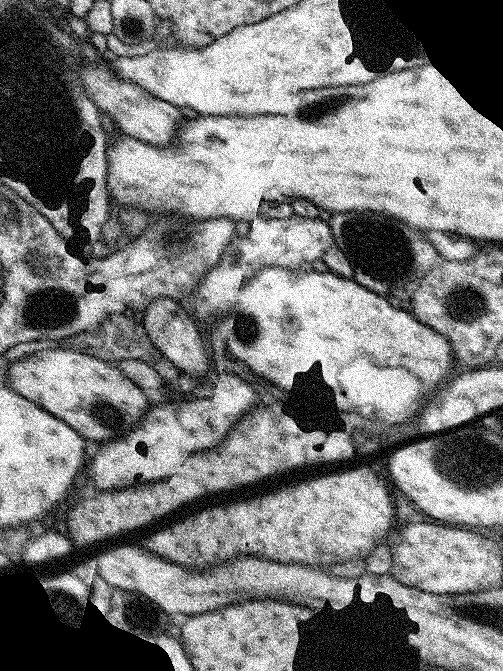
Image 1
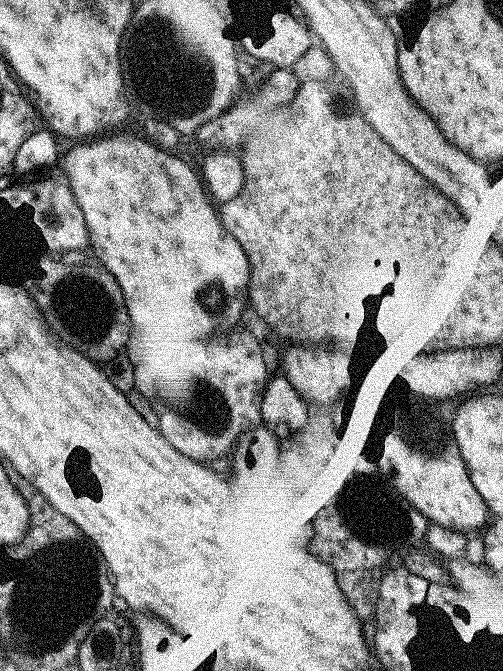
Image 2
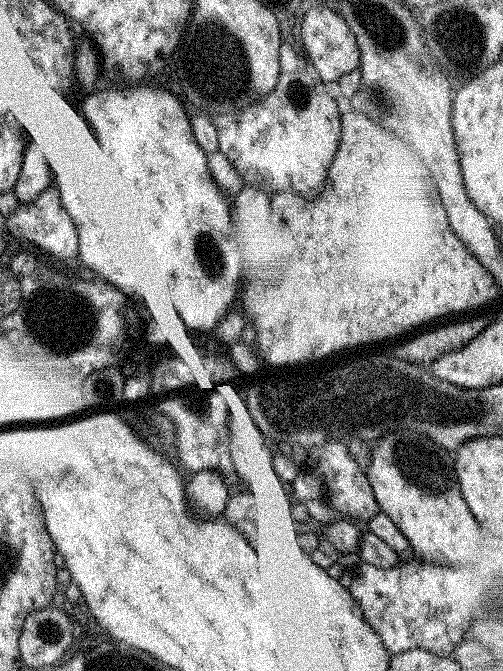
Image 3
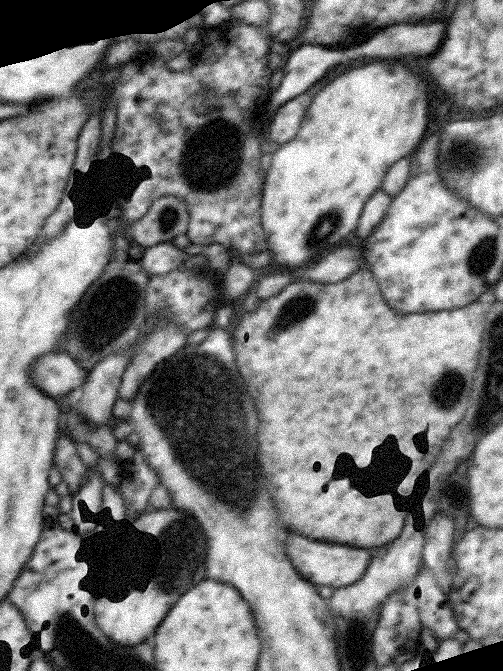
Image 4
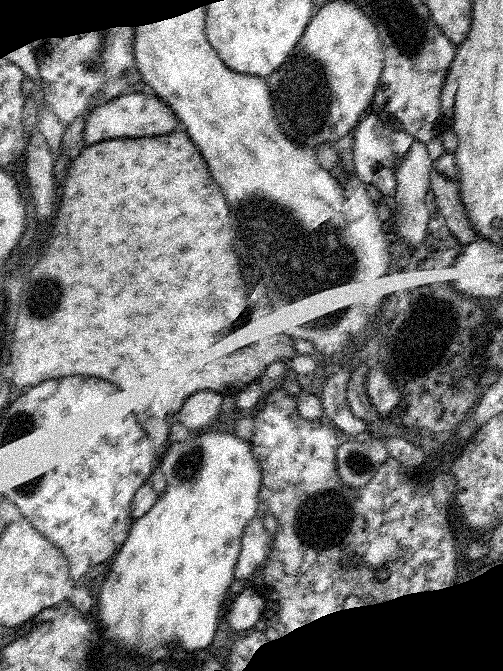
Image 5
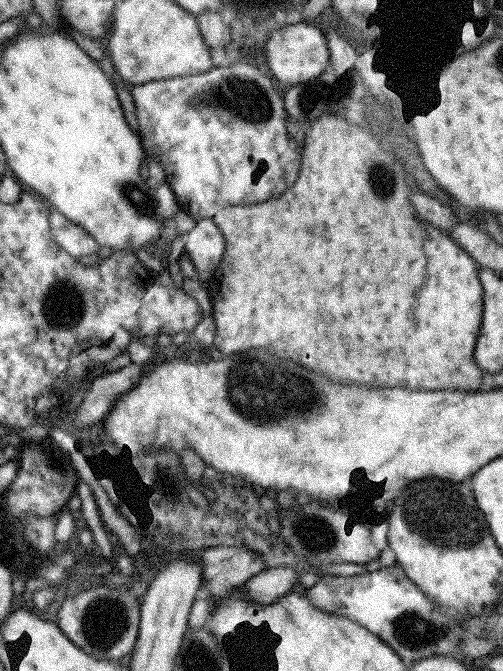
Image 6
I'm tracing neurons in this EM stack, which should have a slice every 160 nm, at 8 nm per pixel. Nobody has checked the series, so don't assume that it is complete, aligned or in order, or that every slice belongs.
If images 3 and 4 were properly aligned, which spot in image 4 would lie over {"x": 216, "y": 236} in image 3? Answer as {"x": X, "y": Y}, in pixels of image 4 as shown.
{"x": 321, "y": 247}

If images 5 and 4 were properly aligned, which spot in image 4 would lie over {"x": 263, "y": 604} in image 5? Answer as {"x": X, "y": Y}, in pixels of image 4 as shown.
{"x": 278, "y": 72}

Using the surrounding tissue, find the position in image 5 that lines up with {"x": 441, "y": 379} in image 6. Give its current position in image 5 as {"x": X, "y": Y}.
{"x": 192, "y": 150}

